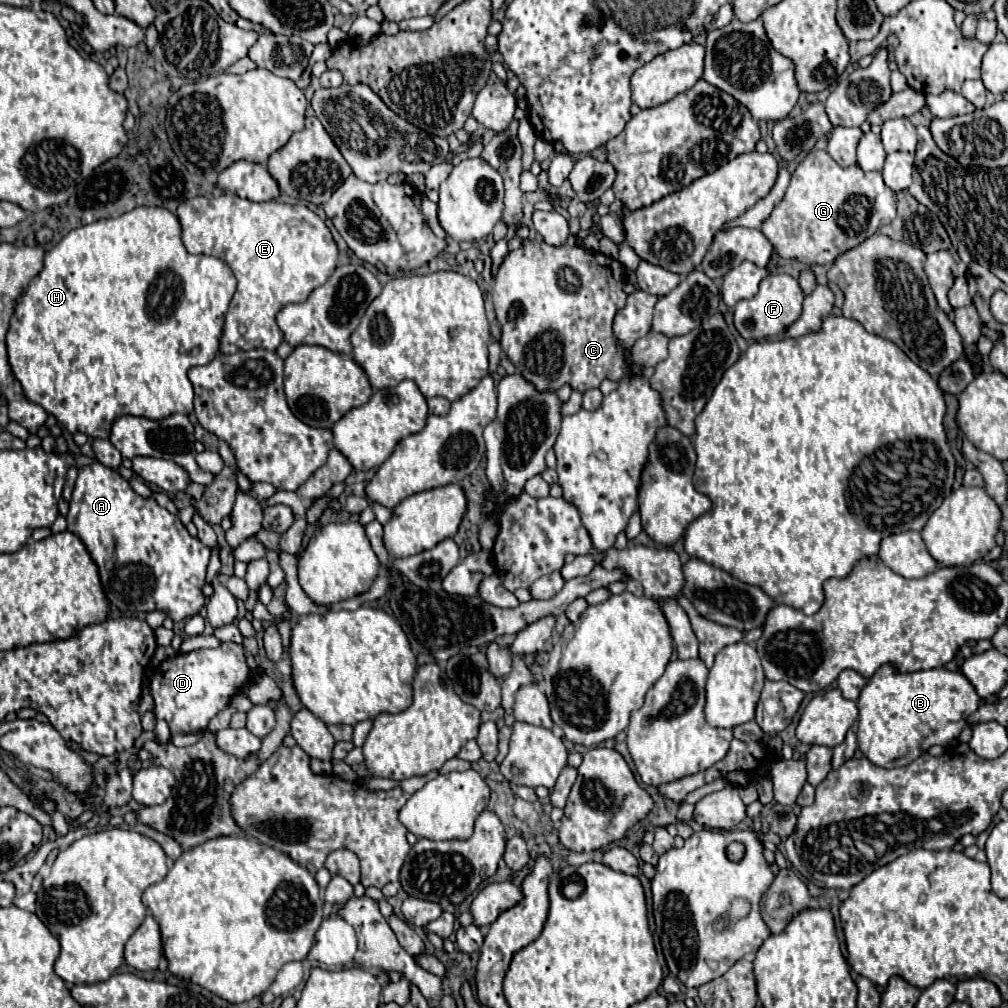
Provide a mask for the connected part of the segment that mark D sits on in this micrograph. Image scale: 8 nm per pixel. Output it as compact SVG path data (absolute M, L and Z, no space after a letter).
M222 643L216 649L198 649L190 653L178 653L174 659L166 659L158 671L150 679L150 693L154 697L156 719L166 719L170 725L170 733L200 733L208 727L210 719L218 715L218 711L226 709L230 699L250 681L250 669L244 659L244 647L238 643Z

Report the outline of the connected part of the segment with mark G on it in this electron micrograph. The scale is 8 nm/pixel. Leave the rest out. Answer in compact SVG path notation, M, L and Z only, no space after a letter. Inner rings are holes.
M810 151L806 159L792 173L790 187L784 199L776 205L772 215L762 223L762 233L774 245L774 251L784 259L798 259L806 265L832 265L840 253L854 249L872 237L882 225L896 217L894 191L884 185L880 171L864 173L858 165L840 167L826 151Z

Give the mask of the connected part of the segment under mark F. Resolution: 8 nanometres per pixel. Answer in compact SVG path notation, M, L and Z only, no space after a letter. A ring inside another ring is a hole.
M786 273L768 275L766 279L760 281L760 289L752 299L740 301L734 307L734 325L746 341L776 337L776 335L784 333L800 317L802 301L804 301L804 293L794 277L790 277Z

